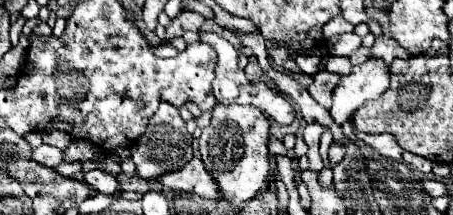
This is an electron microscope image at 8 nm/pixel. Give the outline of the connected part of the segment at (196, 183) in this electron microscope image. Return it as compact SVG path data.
M195 156L185 168L167 172L163 176L157 176L157 180L171 188L171 190L181 190L181 192L191 192L201 198L219 198L219 188L205 170L203 162Z

